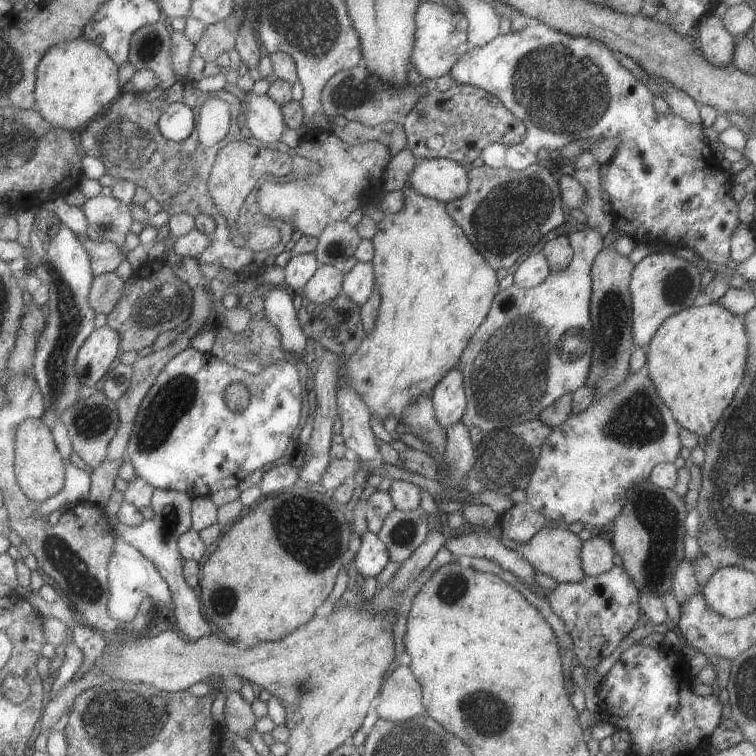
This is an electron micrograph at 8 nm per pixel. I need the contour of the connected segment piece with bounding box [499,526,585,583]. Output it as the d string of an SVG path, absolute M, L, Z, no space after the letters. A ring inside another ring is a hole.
M544 527L540 529L528 542L514 542L507 536L499 540L504 546L517 550L537 572L542 572L550 576L559 583L576 583L580 582L585 576L582 568L581 550L583 541L579 534L572 532L570 529L558 529L554 527Z

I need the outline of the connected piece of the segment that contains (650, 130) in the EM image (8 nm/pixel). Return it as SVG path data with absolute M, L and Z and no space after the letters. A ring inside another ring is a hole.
M529 21L529 24L520 30L520 32L509 32L504 36L496 36L492 42L486 44L483 47L471 48L466 51L452 66L449 74L454 83L458 85L472 85L488 91L494 95L515 117L524 121L527 128L526 138L524 142L516 144L516 146L506 146L502 144L494 143L488 145L480 158L484 160L484 164L492 168L506 168L515 171L524 170L527 166L532 163L539 162L538 152L542 148L552 151L562 149L566 144L570 144L571 141L575 140L602 140L602 138L608 140L618 140L616 150L612 154L611 158L607 161L606 172L600 177L600 186L603 192L608 192L610 195L609 202L612 206L612 216L614 217L615 227L618 228L620 234L624 234L634 240L637 244L654 245L660 244L666 246L670 245L672 249L683 249L690 248L694 250L695 254L699 255L705 261L714 262L719 266L723 266L730 260L730 245L732 244L731 238L733 232L740 223L738 220L738 202L734 200L733 194L733 176L728 174L724 170L720 163L720 156L718 156L712 148L710 148L711 142L704 135L704 125L700 122L688 122L680 116L676 116L673 112L668 114L658 114L654 110L653 103L655 94L652 94L642 82L638 82L633 73L631 73L626 67L624 67L615 57L612 50L608 50L604 46L603 42L598 40L592 40L592 38L582 38L582 36L570 36L569 34L557 31L556 29L546 26L546 24L538 21Z

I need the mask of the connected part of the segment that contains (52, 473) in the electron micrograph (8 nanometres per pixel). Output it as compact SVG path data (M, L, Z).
M40 417L27 418L17 434L17 473L24 492L39 503L60 494L67 484L67 460L50 424Z

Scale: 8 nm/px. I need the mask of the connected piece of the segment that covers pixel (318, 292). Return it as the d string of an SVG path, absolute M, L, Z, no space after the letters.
M322 265L316 276L302 290L306 302L319 305L336 300L345 292L346 276L347 274L334 265Z

